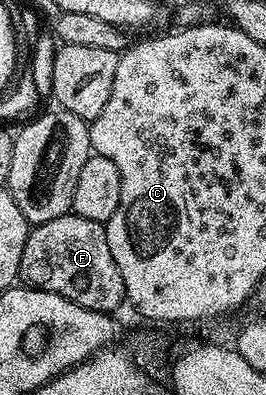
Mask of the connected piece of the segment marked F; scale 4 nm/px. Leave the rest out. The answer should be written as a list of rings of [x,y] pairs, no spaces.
[[[71,210],[64,216],[51,218],[51,222],[30,227],[19,270],[19,280],[24,287],[59,294],[87,310],[113,314],[120,304],[126,303],[123,274],[119,274],[119,266],[115,266],[115,258],[111,258],[105,225],[77,216]]]

